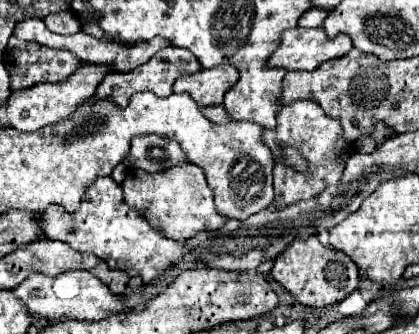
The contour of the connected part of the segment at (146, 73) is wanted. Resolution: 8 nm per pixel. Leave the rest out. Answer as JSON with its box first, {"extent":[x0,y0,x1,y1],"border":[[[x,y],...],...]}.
{"extent":[96,46,202,108],"border":[[[166,46],[160,52],[156,52],[146,64],[142,64],[140,68],[134,68],[132,72],[110,72],[96,88],[96,96],[102,96],[102,98],[112,96],[112,100],[124,108],[128,104],[128,98],[132,96],[132,92],[150,90],[156,96],[170,96],[172,84],[178,76],[192,74],[198,70],[202,70],[202,64],[196,60],[196,56],[192,56],[192,52],[188,52],[184,48],[176,48],[176,46]]]}

